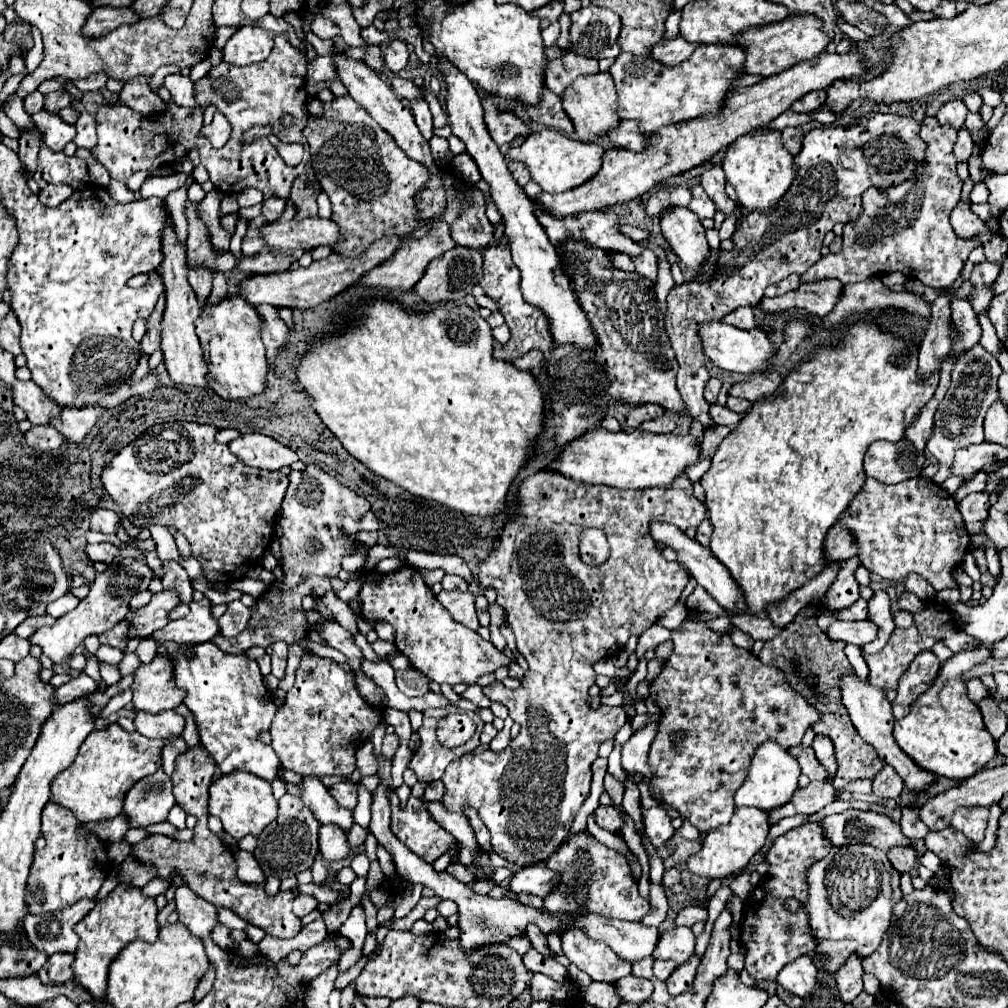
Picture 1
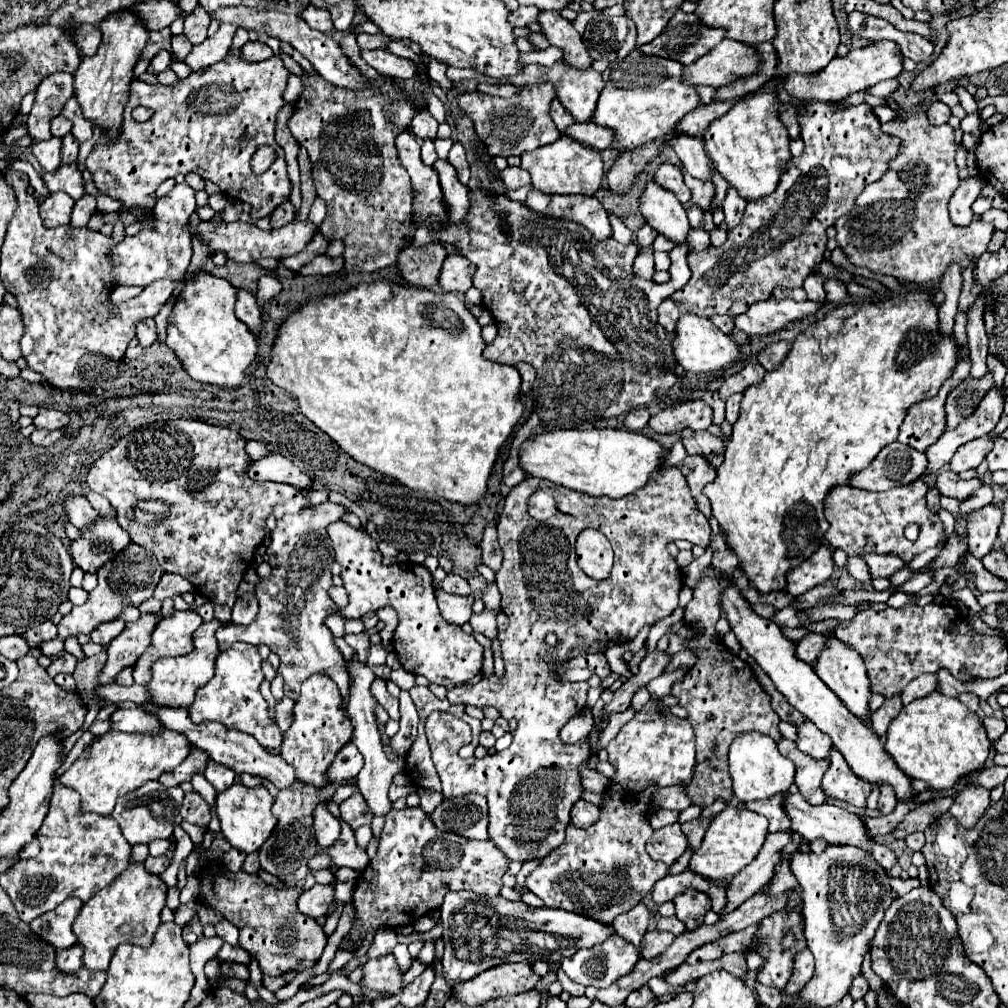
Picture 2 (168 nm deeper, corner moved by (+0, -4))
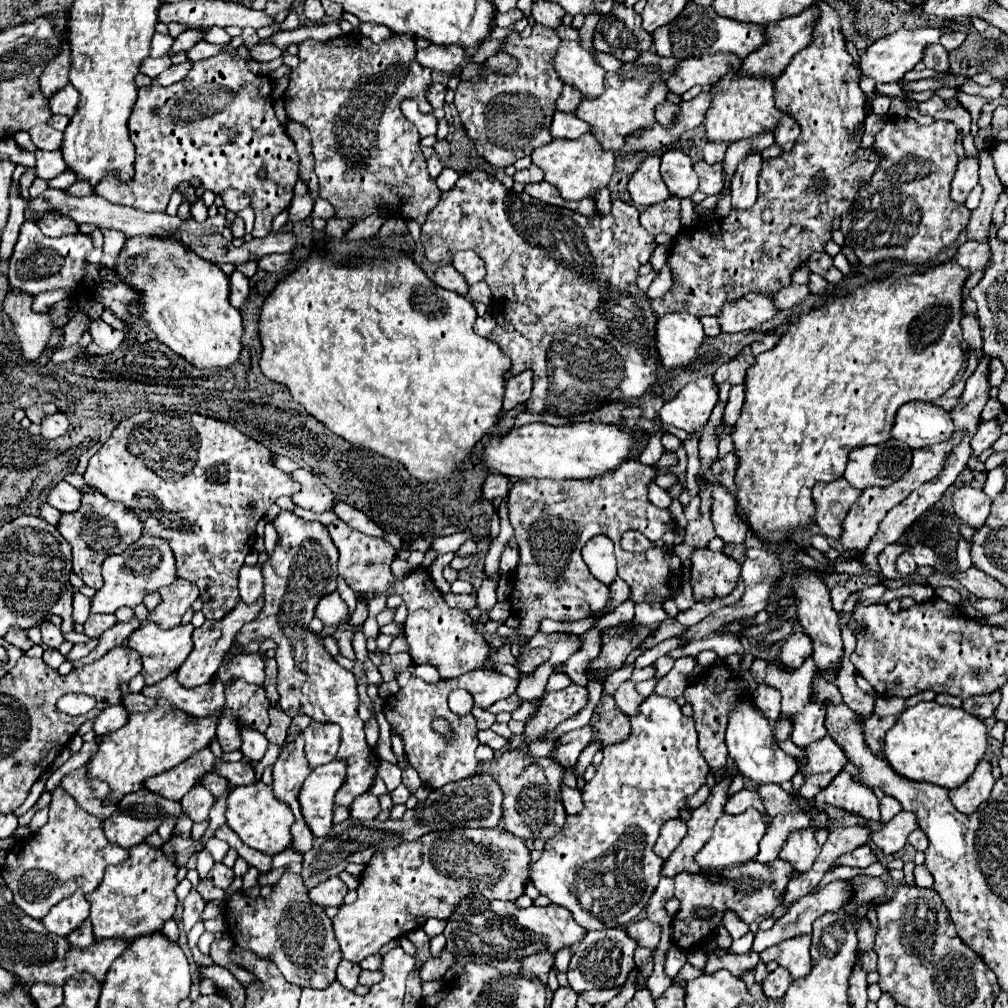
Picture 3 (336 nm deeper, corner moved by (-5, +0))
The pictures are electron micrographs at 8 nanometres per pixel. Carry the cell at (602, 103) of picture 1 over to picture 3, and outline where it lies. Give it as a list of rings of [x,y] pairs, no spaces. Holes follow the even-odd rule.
[[[562,40],[554,54],[554,70],[566,82],[578,88],[584,98],[594,98],[604,92],[604,68],[594,62],[592,54],[578,42]]]

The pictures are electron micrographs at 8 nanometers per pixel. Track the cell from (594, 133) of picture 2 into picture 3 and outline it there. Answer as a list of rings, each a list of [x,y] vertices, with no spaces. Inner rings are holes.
[[[554,112],[554,120],[550,126],[550,134],[554,138],[566,138],[566,140],[574,140],[580,138],[582,134],[590,132],[590,126],[582,120],[578,120],[574,114],[566,114],[566,112]]]

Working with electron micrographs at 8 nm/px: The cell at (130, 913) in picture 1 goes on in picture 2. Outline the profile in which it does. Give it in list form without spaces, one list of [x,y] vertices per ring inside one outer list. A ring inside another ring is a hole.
[[[129,864],[107,888],[99,890],[89,902],[83,904],[73,934],[83,946],[83,966],[93,972],[107,972],[117,944],[133,942],[139,946],[153,944],[157,926],[161,924],[161,910],[167,900],[167,886],[153,874],[147,876],[143,864]]]

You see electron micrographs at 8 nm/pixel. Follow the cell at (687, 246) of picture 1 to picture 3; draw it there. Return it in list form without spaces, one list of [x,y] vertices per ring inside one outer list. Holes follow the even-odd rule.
[[[648,156],[640,164],[640,168],[632,174],[632,178],[628,182],[628,192],[634,200],[634,204],[648,208],[652,204],[664,202],[670,196],[658,170],[660,170],[660,158]]]

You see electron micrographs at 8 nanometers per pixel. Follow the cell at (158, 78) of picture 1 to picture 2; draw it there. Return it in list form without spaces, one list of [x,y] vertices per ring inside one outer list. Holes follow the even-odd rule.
[[[184,34],[173,36],[171,40],[173,50],[172,62],[181,62],[191,52],[193,45]]]

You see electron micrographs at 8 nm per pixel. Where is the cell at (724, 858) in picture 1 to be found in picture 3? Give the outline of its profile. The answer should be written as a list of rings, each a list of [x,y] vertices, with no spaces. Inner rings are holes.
[[[750,808],[750,810],[746,810],[738,816],[722,814],[714,824],[714,832],[712,832],[710,840],[696,854],[696,864],[702,870],[706,870],[706,868],[722,870],[722,868],[728,868],[728,866],[740,866],[740,864],[752,860],[758,854],[758,842],[762,840],[764,834],[766,834],[766,824],[762,820],[762,814],[754,808]]]

